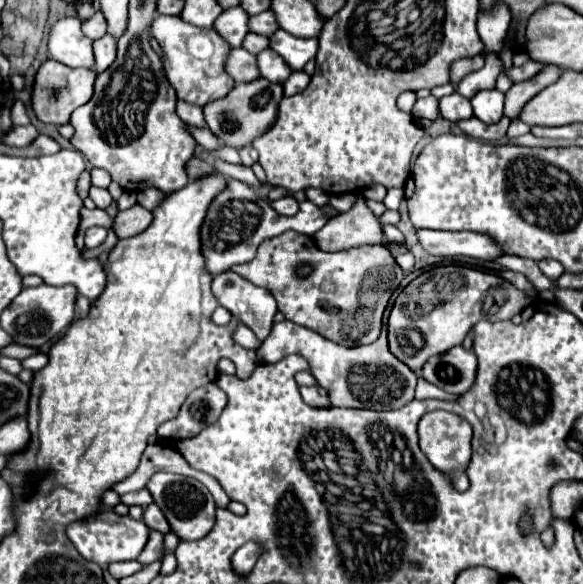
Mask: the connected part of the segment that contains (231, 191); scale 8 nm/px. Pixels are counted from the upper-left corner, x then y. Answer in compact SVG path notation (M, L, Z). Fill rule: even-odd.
M230 179L228 185L214 197L212 205L208 207L208 217L204 219L204 225L200 227L200 247L204 253L208 273L218 275L232 269L238 263L252 261L262 241L276 237L284 231L296 231L296 233L312 237L318 229L324 227L326 221L328 221L326 213L310 201L300 203L300 211L296 215L282 217L252 187L248 187L242 181Z

